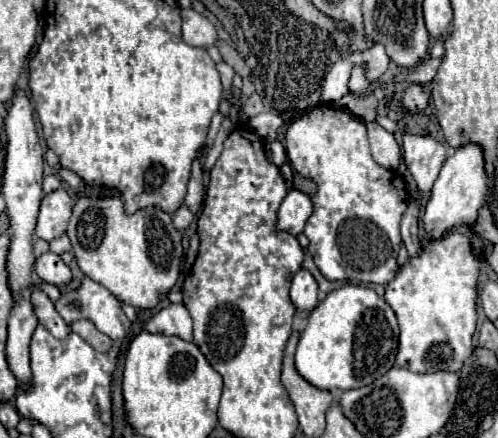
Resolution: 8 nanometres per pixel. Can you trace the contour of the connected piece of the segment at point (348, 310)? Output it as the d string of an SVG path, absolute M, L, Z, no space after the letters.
M343 284L311 310L295 352L297 372L321 390L353 390L371 384L393 364L399 346L399 324L391 306L375 290Z

